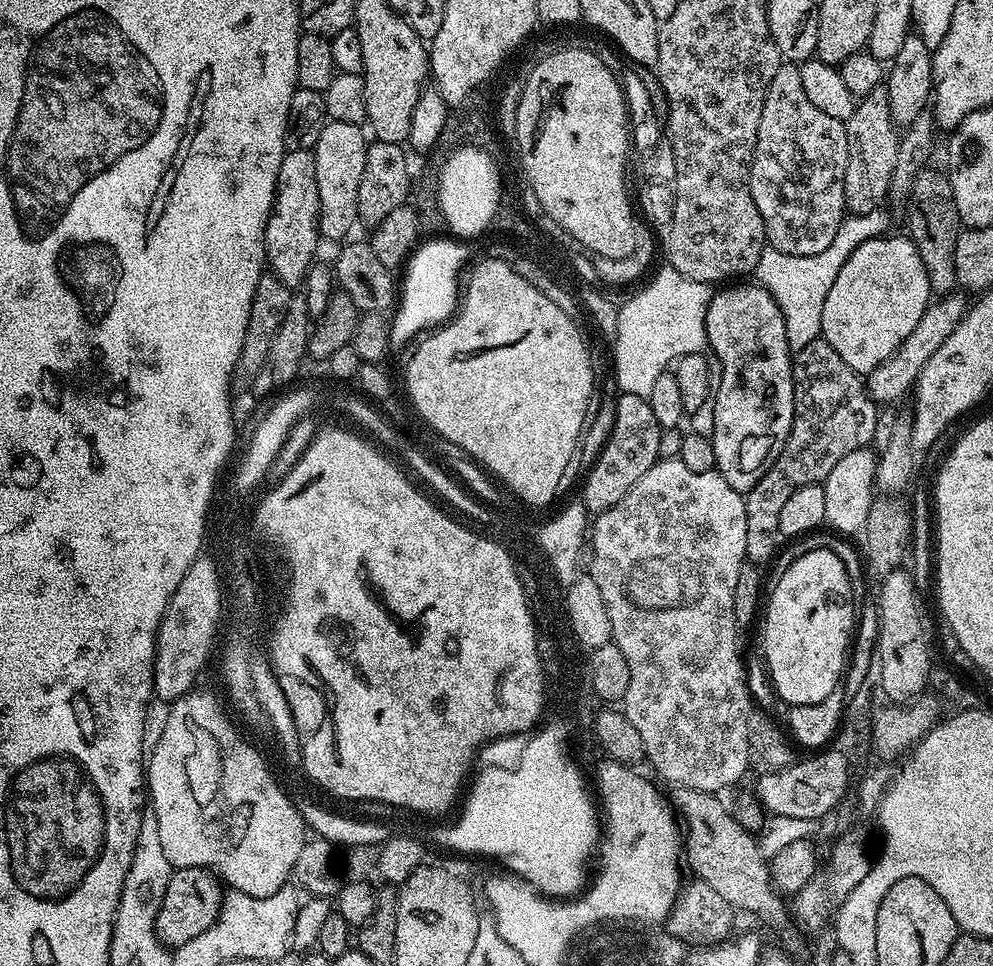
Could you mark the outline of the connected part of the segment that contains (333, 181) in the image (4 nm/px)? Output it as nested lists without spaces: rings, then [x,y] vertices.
[[[329,120],[318,134],[316,147],[311,149],[314,174],[318,174],[318,226],[325,241],[343,241],[343,236],[358,224],[358,182],[362,182],[362,170],[366,170],[369,145],[363,131],[358,124]]]

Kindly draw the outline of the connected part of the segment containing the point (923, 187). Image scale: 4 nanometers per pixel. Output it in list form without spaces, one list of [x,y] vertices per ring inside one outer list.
[[[926,167],[915,176],[914,185],[908,195],[906,205],[908,211],[908,234],[926,267],[927,280],[935,295],[949,295],[957,287],[956,271],[954,270],[954,251],[957,238],[962,231],[958,218],[957,206],[954,204],[953,188],[943,171]]]

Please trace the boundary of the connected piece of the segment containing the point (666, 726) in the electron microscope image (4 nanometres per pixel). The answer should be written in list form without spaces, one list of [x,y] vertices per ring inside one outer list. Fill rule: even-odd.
[[[661,458],[656,461],[654,466],[650,466],[650,470],[646,470],[646,474],[642,474],[642,478],[638,478],[638,482],[634,482],[634,486],[630,486],[630,490],[626,494],[626,498],[622,498],[622,502],[610,506],[610,510],[599,513],[591,521],[590,546],[591,542],[592,568],[590,568],[590,574],[594,578],[594,582],[598,582],[598,590],[602,590],[602,602],[606,602],[606,614],[610,614],[612,643],[618,646],[618,650],[622,650],[622,654],[626,654],[626,662],[630,662],[630,690],[626,690],[626,694],[624,695],[622,711],[624,717],[630,722],[630,726],[634,726],[634,730],[638,730],[638,734],[642,738],[642,746],[644,747],[644,755],[647,763],[652,763],[653,770],[662,779],[669,780],[672,786],[676,788],[689,788],[695,792],[710,792],[713,794],[723,793],[723,788],[728,788],[731,784],[738,783],[743,778],[744,772],[747,773],[749,771],[750,742],[748,741],[748,727],[750,726],[750,714],[754,710],[752,692],[748,689],[748,676],[744,673],[744,664],[740,661],[740,648],[736,645],[738,625],[736,615],[734,614],[734,586],[738,582],[738,570],[742,570],[742,566],[746,562],[746,506],[744,505],[744,496],[738,490],[734,490],[734,486],[730,486],[730,482],[726,482],[726,478],[722,478],[720,473],[715,470],[703,472],[702,474],[694,474],[694,470],[690,470],[687,466],[682,466],[679,458],[672,458],[672,460]]]

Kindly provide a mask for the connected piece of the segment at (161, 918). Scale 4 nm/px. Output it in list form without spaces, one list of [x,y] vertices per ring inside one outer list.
[[[178,868],[170,878],[170,886],[166,886],[166,898],[162,898],[162,906],[156,919],[156,937],[169,949],[181,948],[190,938],[198,938],[202,930],[210,930],[224,904],[225,885],[219,876],[208,868]]]

